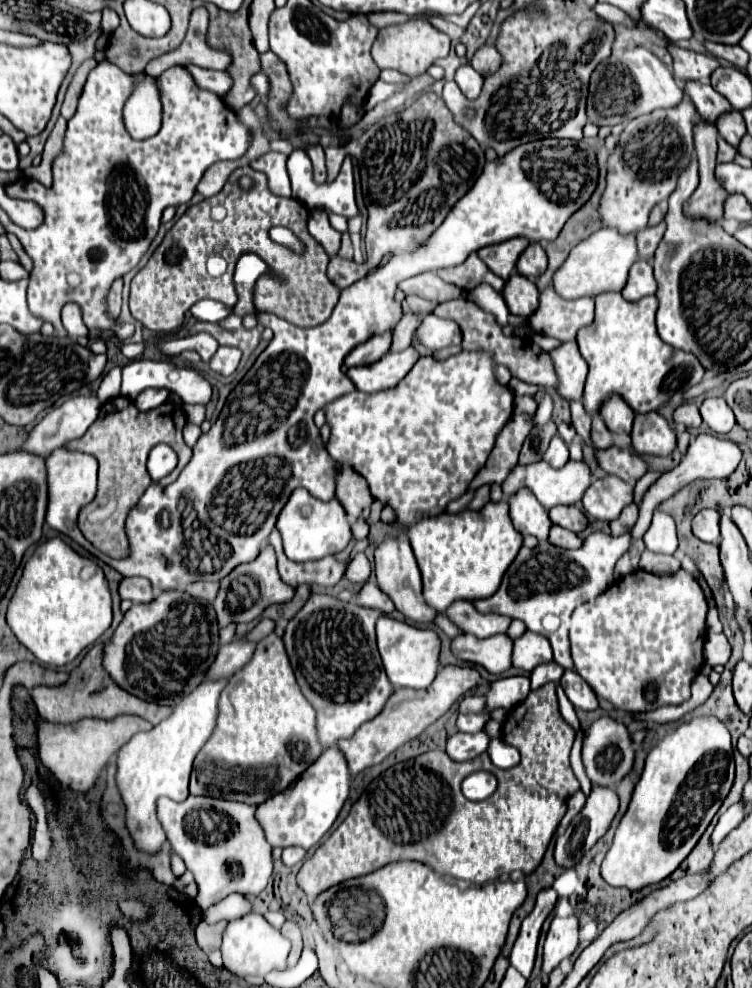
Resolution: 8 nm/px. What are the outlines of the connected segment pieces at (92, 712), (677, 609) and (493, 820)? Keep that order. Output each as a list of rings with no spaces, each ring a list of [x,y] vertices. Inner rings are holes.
[[[93,646],[89,650],[89,654],[83,658],[81,666],[71,674],[69,682],[57,688],[47,688],[47,686],[39,686],[31,692],[33,702],[37,706],[37,712],[43,720],[47,722],[57,722],[57,724],[73,724],[81,718],[105,718],[105,720],[113,720],[121,714],[137,714],[141,718],[145,718],[151,724],[159,724],[163,718],[167,718],[173,710],[159,706],[159,704],[151,704],[139,698],[133,698],[131,694],[127,694],[125,690],[121,690],[119,686],[113,684],[113,680],[105,674],[105,670],[101,670],[101,652],[103,646]]]
[[[635,570],[619,578],[601,596],[577,606],[571,616],[571,658],[579,676],[595,690],[595,694],[619,710],[649,712],[667,704],[681,704],[689,698],[691,680],[703,666],[707,602],[697,580],[679,570],[671,576],[655,576]]]
[[[553,682],[531,692],[523,704],[509,712],[509,732],[503,734],[503,740],[515,746],[521,754],[521,762],[509,770],[493,766],[487,754],[481,754],[471,762],[455,762],[441,750],[431,750],[389,768],[387,774],[369,784],[369,788],[353,804],[345,822],[315,850],[309,860],[305,860],[297,874],[299,888],[307,894],[309,900],[313,900],[317,898],[317,894],[321,894],[321,890],[327,890],[329,886],[371,874],[385,864],[399,860],[417,860],[431,866],[437,874],[447,874],[473,884],[497,880],[501,874],[509,874],[513,870],[521,870],[525,874],[533,872],[539,866],[553,838],[553,832],[567,810],[567,794],[571,796],[581,788],[569,764],[569,752],[575,734],[559,712]],[[477,770],[495,774],[499,784],[487,800],[471,802],[461,792],[461,780]]]

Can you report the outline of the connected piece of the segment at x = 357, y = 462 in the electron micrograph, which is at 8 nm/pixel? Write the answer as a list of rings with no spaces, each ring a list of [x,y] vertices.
[[[461,352],[457,356],[451,356],[447,360],[437,360],[435,356],[421,356],[417,360],[417,364],[411,368],[411,372],[405,376],[403,382],[399,382],[395,388],[391,390],[383,390],[383,392],[375,392],[375,394],[365,394],[365,392],[351,392],[351,394],[345,394],[333,402],[329,402],[323,410],[325,410],[325,422],[327,426],[331,428],[331,438],[329,438],[329,444],[327,444],[327,450],[331,454],[331,458],[337,462],[337,464],[343,464],[343,466],[351,466],[357,474],[361,474],[367,484],[369,484],[369,490],[371,490],[371,496],[373,500],[379,500],[383,506],[389,506],[393,508],[395,512],[395,520],[399,524],[403,524],[405,528],[413,526],[415,522],[419,522],[421,518],[427,518],[427,516],[439,516],[445,512],[447,504],[461,498],[471,480],[477,476],[477,472],[485,466],[493,446],[495,446],[495,440],[497,436],[501,434],[501,430],[509,424],[511,416],[513,416],[513,392],[509,390],[509,386],[501,384],[495,376],[495,362],[493,362],[493,356],[489,352]]]

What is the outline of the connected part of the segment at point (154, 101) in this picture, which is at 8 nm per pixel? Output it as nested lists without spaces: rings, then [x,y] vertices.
[[[135,74],[135,78],[137,78],[137,90],[125,104],[123,114],[127,132],[135,140],[145,140],[157,134],[157,130],[161,128],[162,105],[155,78],[147,74]]]

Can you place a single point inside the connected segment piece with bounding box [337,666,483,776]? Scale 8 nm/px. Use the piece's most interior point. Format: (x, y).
(408, 712)

